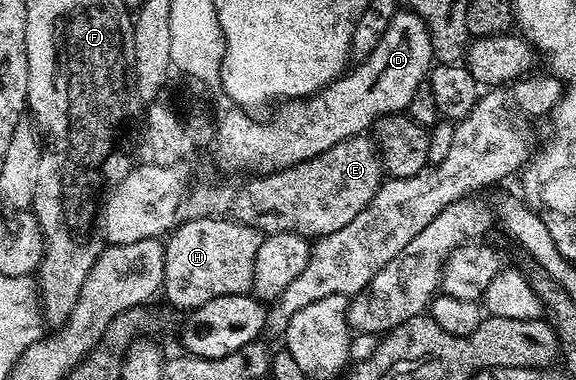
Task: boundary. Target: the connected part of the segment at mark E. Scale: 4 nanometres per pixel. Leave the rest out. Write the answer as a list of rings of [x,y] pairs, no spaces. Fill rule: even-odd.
[[[369,134],[348,137],[325,153],[291,168],[258,175],[258,180],[240,187],[232,215],[262,234],[297,232],[306,238],[322,238],[343,229],[380,190],[383,183],[381,153]],[[321,188],[321,196],[309,192]]]

